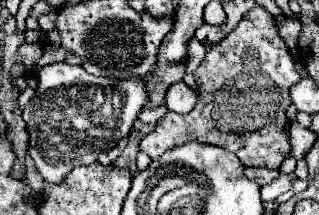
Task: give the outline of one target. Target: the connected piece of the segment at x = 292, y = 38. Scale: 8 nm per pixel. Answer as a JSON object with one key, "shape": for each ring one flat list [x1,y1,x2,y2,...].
{"shape":[[286,18,284,24,278,24,278,32,288,44,288,48,296,48,298,44,298,34,300,34,300,20,290,20]]}

